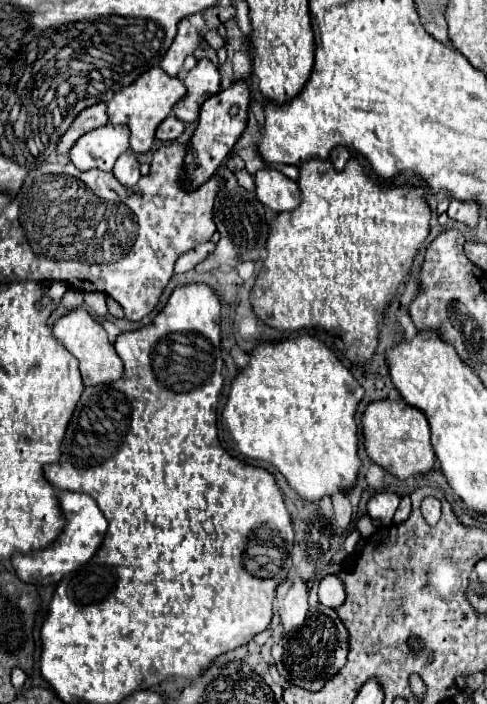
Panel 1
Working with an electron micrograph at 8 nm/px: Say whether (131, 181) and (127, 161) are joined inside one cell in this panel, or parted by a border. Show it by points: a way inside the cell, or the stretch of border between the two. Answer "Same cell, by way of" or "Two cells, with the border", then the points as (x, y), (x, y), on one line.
Same cell, by way of (128, 179)

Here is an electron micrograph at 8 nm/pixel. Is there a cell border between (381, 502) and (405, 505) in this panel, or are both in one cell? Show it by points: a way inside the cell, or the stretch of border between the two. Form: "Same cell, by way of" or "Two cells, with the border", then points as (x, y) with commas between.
Two cells, with the border (393, 524), (393, 517), (395, 511), (397, 510), (397, 507), (399, 506), (401, 495)

